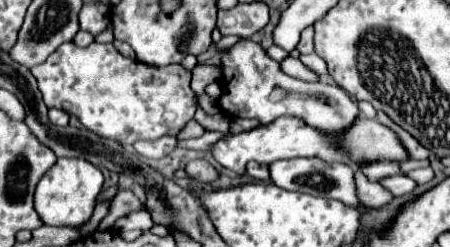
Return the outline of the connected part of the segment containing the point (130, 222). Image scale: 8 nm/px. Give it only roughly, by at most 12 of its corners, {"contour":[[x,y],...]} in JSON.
{"contour":[[136,211],[116,223],[116,231],[152,229],[150,213]]}

